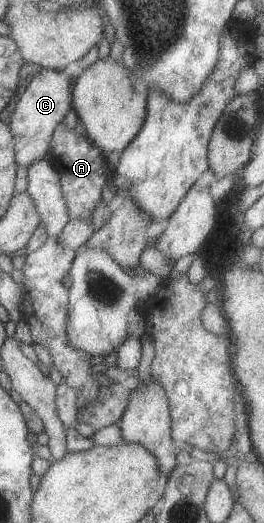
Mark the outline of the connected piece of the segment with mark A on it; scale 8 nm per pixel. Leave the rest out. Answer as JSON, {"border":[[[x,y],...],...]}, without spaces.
{"border":[[[63,122],[53,134],[47,158],[60,174],[60,184],[70,220],[91,219],[95,204],[102,200],[103,185],[112,174],[106,156],[94,145],[92,146],[84,133],[69,129]]]}

